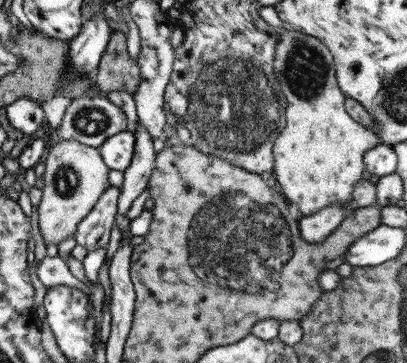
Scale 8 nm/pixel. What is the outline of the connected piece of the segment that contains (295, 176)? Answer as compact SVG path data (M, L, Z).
M285 26L278 33L280 33L280 42L276 44L276 54L274 54L274 73L278 77L278 83L280 83L280 89L282 93L286 95L286 128L281 136L275 141L273 147L273 156L275 164L273 167L273 175L276 175L276 181L280 184L282 189L283 199L288 202L294 202L300 209L300 212L304 216L312 216L312 214L322 211L324 208L332 207L346 207L351 201L353 201L354 184L358 184L358 180L362 179L362 173L365 171L365 155L377 145L380 145L380 137L375 134L374 130L369 130L366 125L361 125L358 121L355 121L353 117L346 112L345 100L346 95L342 93L335 75L335 64L333 56L328 47L322 40L314 38L314 36L308 36L304 31L300 29L294 29L290 26Z

